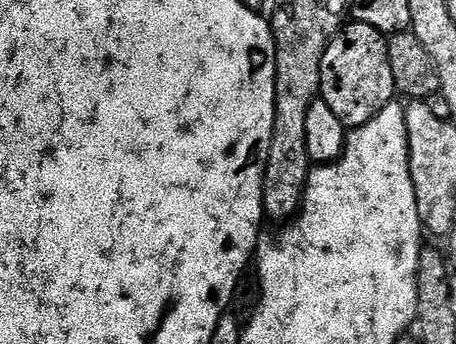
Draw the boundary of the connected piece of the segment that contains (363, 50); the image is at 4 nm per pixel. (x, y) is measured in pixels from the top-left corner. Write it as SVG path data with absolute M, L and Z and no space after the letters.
M353 20L324 48L319 75L318 97L338 117L345 130L362 127L397 96L396 84L390 71L388 37L364 22Z

